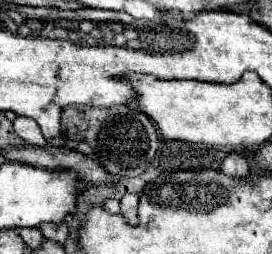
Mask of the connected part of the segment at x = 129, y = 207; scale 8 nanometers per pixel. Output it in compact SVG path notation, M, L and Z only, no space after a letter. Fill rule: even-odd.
M124 194L120 204L122 204L122 214L124 214L126 222L128 224L138 224L138 216L136 216L136 212L138 212L138 196L136 194Z

